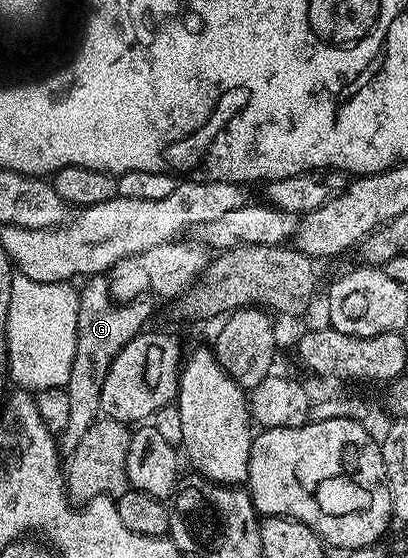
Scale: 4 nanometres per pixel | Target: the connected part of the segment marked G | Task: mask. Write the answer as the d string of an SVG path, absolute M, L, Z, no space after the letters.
M104 276L88 278L82 285L85 286L80 286L79 289L79 331L75 343L77 354L75 363L71 363L71 379L67 386L71 399L71 415L67 418L67 427L59 435L59 449L65 455L73 452L79 439L83 439L93 422L98 420L101 413L103 379L115 355L119 355L127 342L148 326L145 324L153 313L145 299L124 303L115 301L109 290L109 282Z

